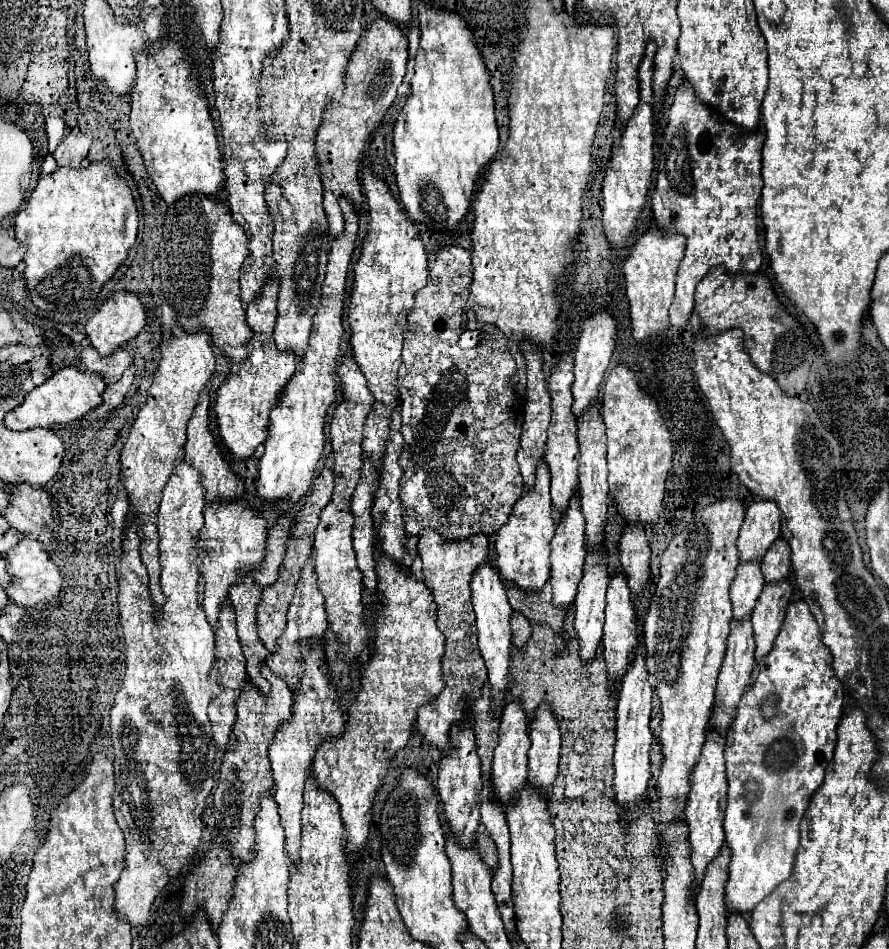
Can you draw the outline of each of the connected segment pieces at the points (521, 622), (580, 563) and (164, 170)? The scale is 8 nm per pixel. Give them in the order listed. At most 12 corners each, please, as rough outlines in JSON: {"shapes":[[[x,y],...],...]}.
{"shapes":[[[512,613],[512,641],[524,647],[532,625],[522,613]],[[578,495],[552,539],[552,605],[570,609],[586,561]],[[182,37],[136,55],[130,127],[160,197],[224,191]]]}

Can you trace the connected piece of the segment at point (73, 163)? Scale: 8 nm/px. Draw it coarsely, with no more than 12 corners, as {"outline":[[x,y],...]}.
{"outline":[[70,133],[56,151],[60,167],[80,167],[90,133]]}

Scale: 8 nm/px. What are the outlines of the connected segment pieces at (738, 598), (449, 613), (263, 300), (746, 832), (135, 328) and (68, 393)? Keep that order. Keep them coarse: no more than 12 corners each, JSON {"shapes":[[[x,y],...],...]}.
{"shapes":[[[760,561],[738,567],[730,587],[734,621],[744,621],[764,589]],[[488,537],[444,541],[418,553],[446,637],[446,687],[418,709],[428,745],[452,751],[488,679],[470,603]],[[278,279],[246,309],[248,357],[218,391],[218,437],[246,461],[296,357],[274,345]],[[790,603],[726,737],[726,907],[792,875],[844,687]],[[118,291],[88,319],[86,335],[112,353],[146,325],[136,293]],[[56,371],[6,415],[12,431],[50,429],[102,403],[104,381]]]}

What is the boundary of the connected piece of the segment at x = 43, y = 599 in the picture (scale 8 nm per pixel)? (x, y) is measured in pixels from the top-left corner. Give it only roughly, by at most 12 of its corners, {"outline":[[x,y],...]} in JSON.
{"outline":[[20,537],[2,559],[20,607],[52,603],[62,593],[60,569],[44,545]]}

